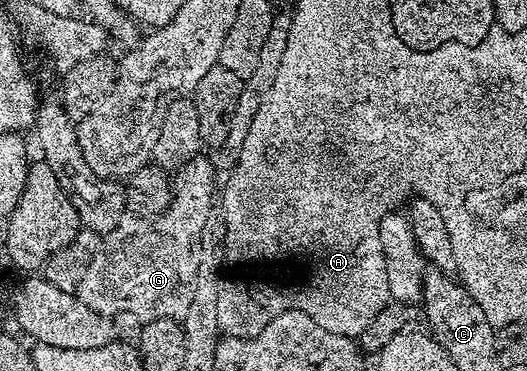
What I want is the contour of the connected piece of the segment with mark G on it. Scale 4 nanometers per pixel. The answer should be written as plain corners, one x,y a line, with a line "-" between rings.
201,153
180,164
172,175
169,208
152,220
153,227
147,228
146,231
137,231
134,235
119,240
117,248
101,247
90,254
86,279
81,283
80,290
89,291
88,304
95,315
102,317
126,315
127,318
134,319
134,324
140,325
160,319
180,321
187,313
187,305
191,305
191,293
195,289
194,243
201,229
202,219
211,214
209,205
215,201
215,195
213,199
215,176
210,160

